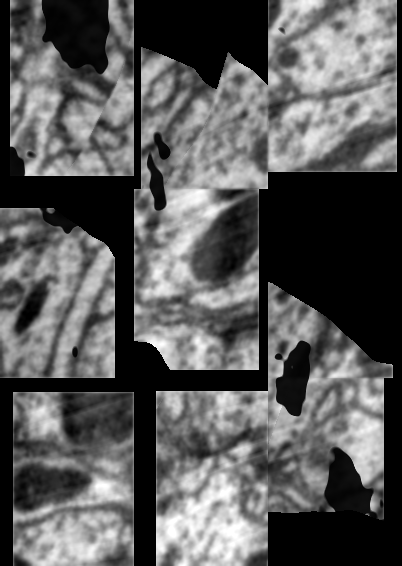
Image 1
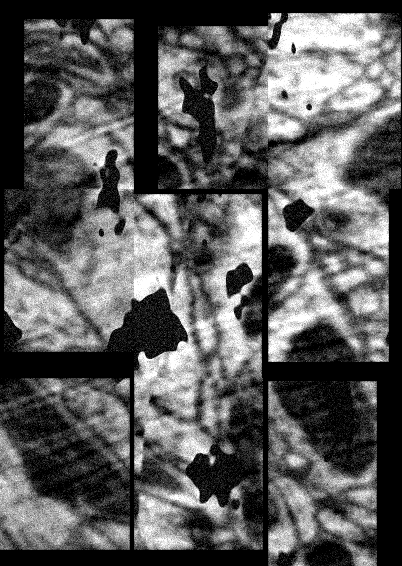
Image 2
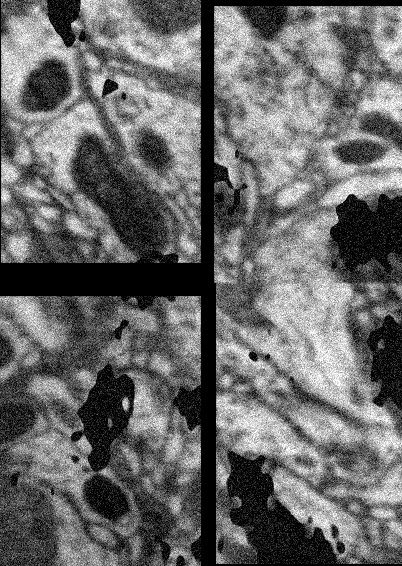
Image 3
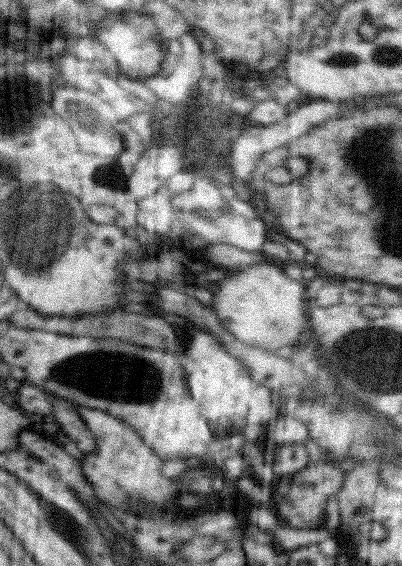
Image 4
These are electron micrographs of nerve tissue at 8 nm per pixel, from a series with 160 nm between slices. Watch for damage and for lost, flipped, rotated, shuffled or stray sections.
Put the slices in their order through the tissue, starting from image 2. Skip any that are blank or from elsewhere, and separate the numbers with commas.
2, 3, 4, 1

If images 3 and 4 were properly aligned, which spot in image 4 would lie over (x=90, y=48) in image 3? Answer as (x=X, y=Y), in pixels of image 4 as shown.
(x=324, y=281)

